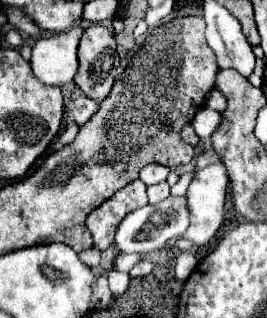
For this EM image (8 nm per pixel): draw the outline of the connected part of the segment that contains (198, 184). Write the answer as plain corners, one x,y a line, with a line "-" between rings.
221,161
211,163
211,165
195,171
195,175
191,179
191,185
187,189
187,209
189,209
189,215
191,215
191,225
185,231
185,235
183,235
193,245
197,245
197,247
207,245
213,239
213,235
217,233
217,229
221,227
223,215
225,215
223,207
225,207
227,185
229,185
229,177
227,177
225,165

